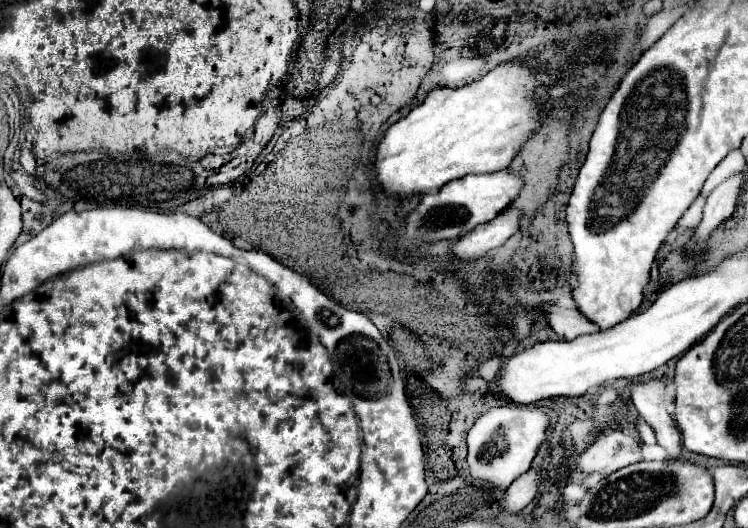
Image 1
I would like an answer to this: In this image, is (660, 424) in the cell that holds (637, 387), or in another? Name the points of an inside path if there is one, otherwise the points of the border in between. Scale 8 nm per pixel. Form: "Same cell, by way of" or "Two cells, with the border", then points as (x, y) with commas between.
Same cell, by way of (647, 406)

